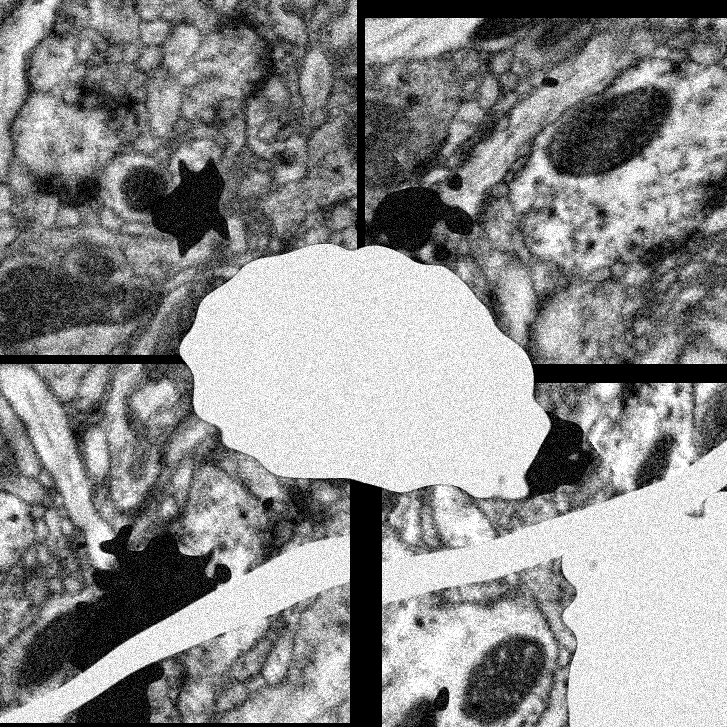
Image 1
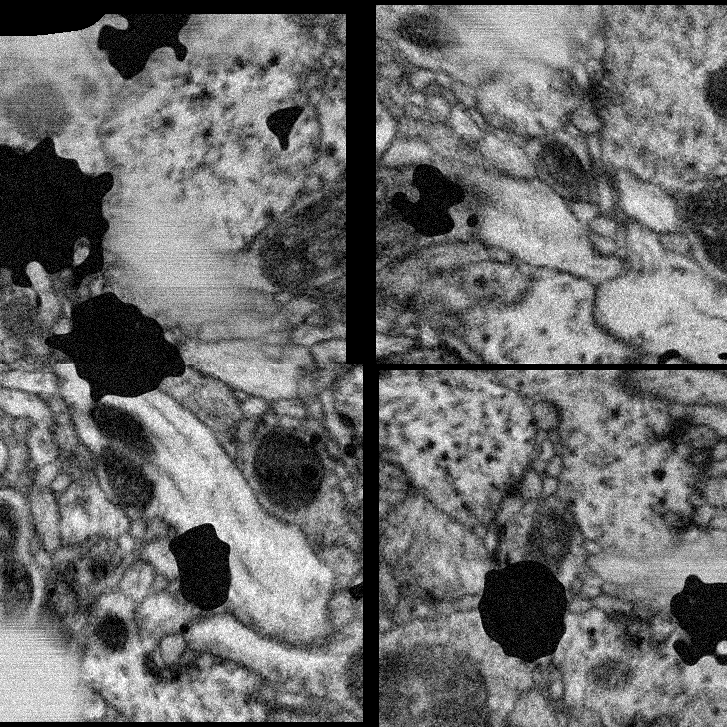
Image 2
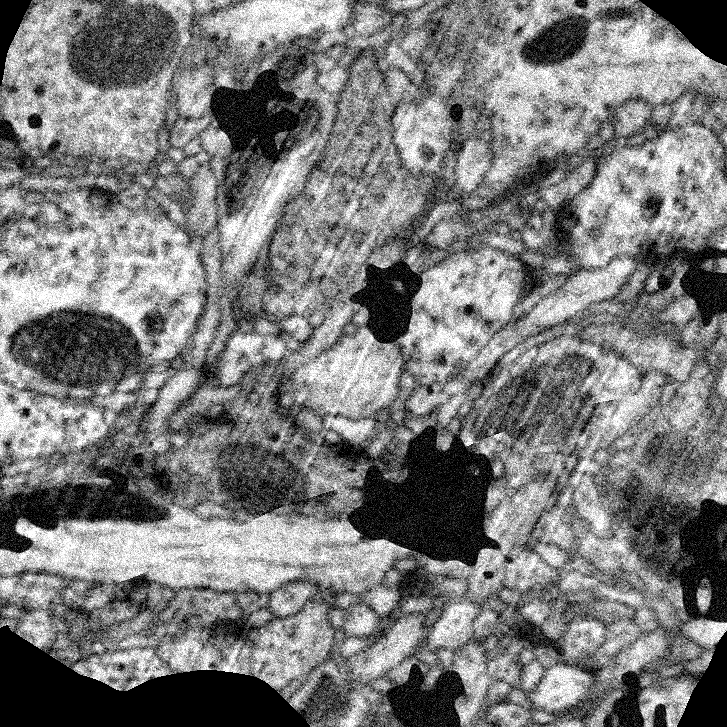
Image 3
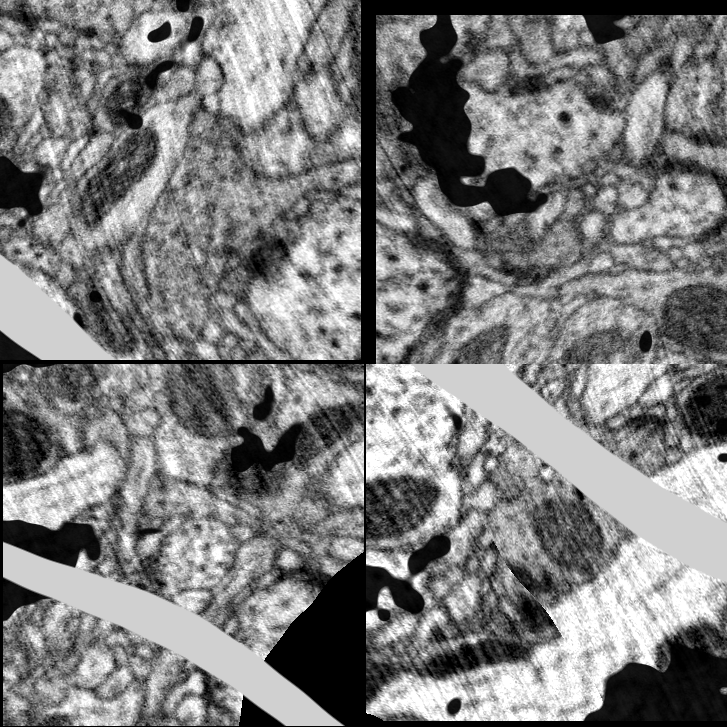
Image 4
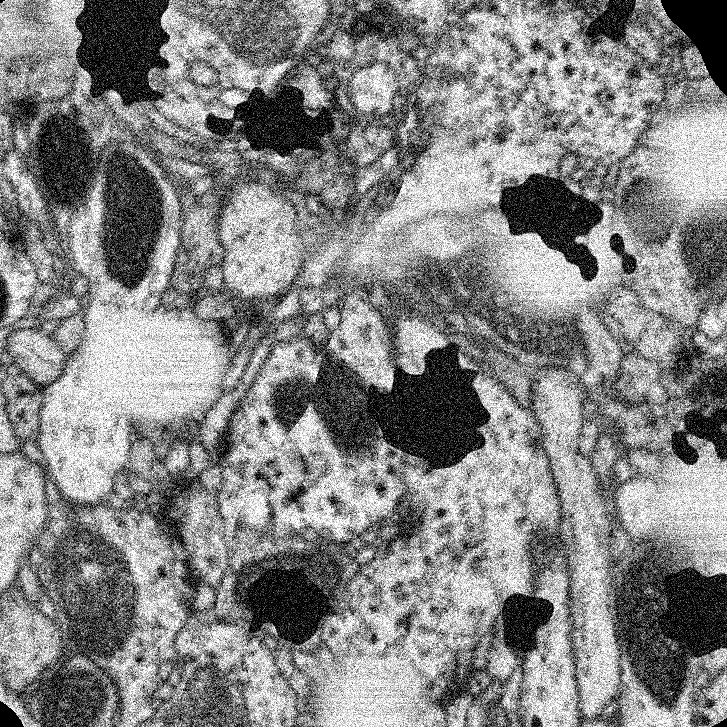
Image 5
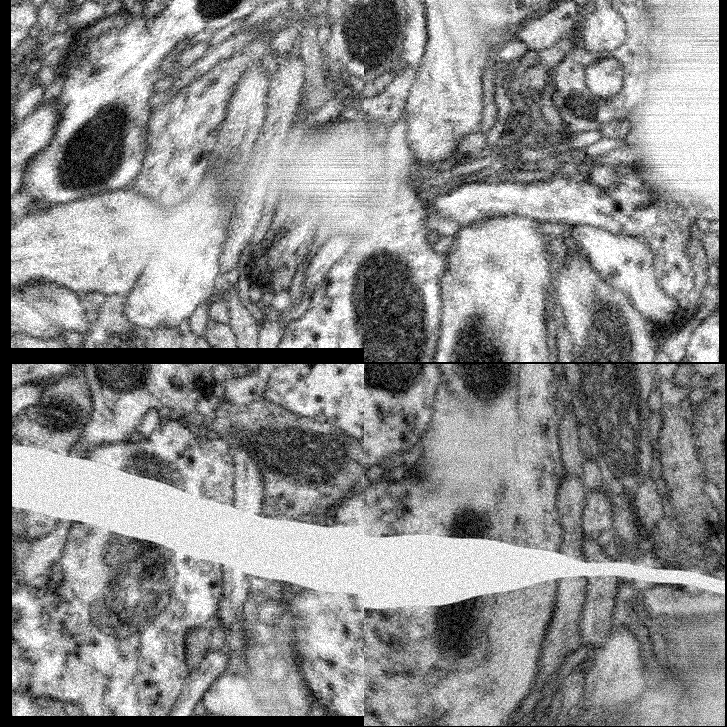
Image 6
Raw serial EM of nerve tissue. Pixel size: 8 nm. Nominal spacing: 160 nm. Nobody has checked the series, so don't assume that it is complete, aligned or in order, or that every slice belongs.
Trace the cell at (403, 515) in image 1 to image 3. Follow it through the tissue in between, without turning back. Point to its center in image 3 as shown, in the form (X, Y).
(473, 160)

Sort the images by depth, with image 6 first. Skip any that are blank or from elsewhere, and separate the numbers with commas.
6, 5, 2, 4, 3, 1

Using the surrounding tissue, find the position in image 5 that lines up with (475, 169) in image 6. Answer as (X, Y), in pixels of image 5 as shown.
(305, 249)

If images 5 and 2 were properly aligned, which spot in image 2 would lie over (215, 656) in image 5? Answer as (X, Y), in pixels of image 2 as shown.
(564, 652)

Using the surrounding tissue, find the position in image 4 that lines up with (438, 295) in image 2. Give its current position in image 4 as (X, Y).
(182, 249)

